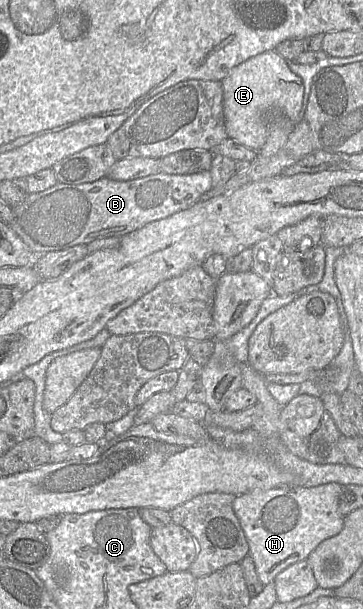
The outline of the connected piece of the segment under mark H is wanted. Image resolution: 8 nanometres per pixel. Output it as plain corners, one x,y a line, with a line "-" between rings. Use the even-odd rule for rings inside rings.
336,482
315,487
285,486
256,489
234,498
234,513
247,538
258,579
264,586
288,566
306,560
322,541
342,530
344,517
338,511
341,487

